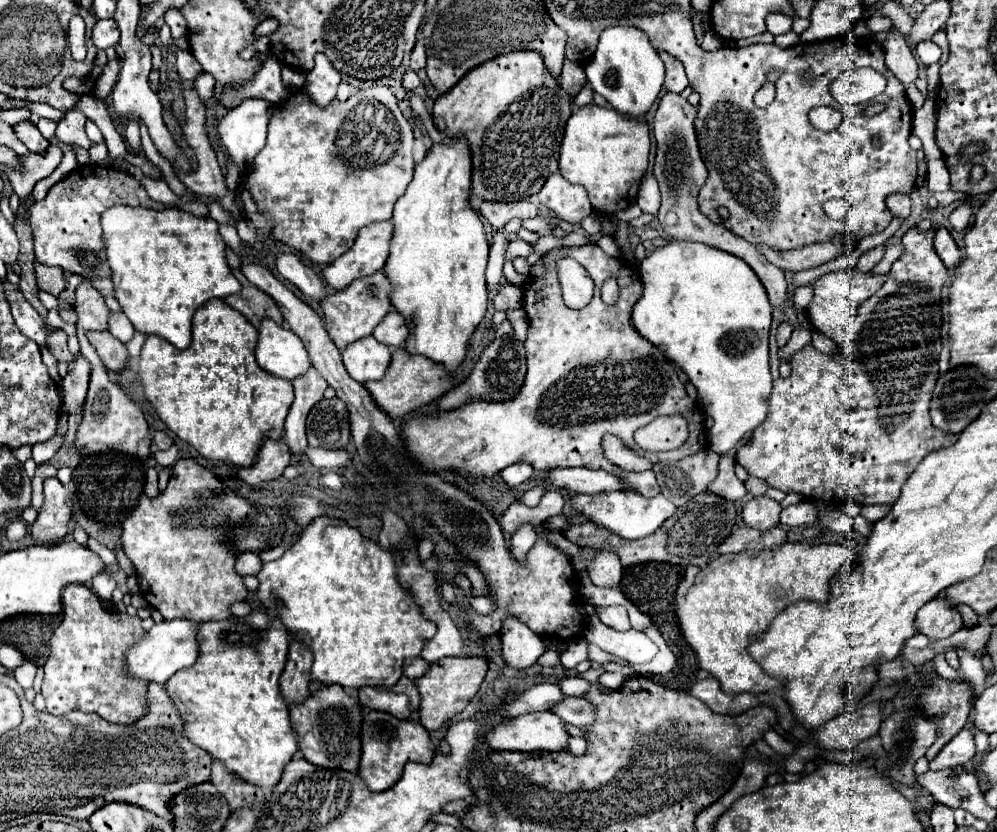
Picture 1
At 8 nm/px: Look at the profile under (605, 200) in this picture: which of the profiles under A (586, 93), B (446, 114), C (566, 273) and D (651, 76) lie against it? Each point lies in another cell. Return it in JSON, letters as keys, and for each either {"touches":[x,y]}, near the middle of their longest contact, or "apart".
{"A":{"touches":[582,105]},"B":{"touches":[561,141]},"C":"apart","D":{"touches":[624,114]}}

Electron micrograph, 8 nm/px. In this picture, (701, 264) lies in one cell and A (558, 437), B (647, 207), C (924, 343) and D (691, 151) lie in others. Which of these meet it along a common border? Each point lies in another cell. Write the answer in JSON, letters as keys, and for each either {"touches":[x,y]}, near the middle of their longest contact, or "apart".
{"A":{"touches":[643,334]},"B":"apart","C":{"touches":[767,410]},"D":{"touches":[733,255]}}

